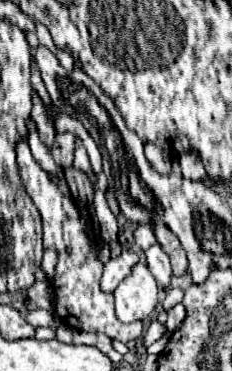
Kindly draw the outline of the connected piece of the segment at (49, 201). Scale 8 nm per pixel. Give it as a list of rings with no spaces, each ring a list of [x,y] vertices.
[[[20,139],[16,145],[18,155],[18,167],[22,183],[40,209],[42,221],[44,221],[44,249],[54,249],[58,253],[56,263],[56,275],[52,279],[54,289],[54,311],[62,319],[62,323],[76,327],[78,331],[94,331],[104,333],[112,339],[118,339],[122,343],[128,343],[132,339],[142,337],[142,321],[134,323],[120,323],[114,315],[114,295],[106,293],[98,287],[98,279],[102,277],[104,263],[98,259],[98,253],[94,249],[94,231],[90,223],[90,215],[86,209],[82,209],[72,195],[64,195],[62,189],[56,185],[56,181],[50,177],[48,171],[40,167],[40,163],[32,157],[28,141]]]

